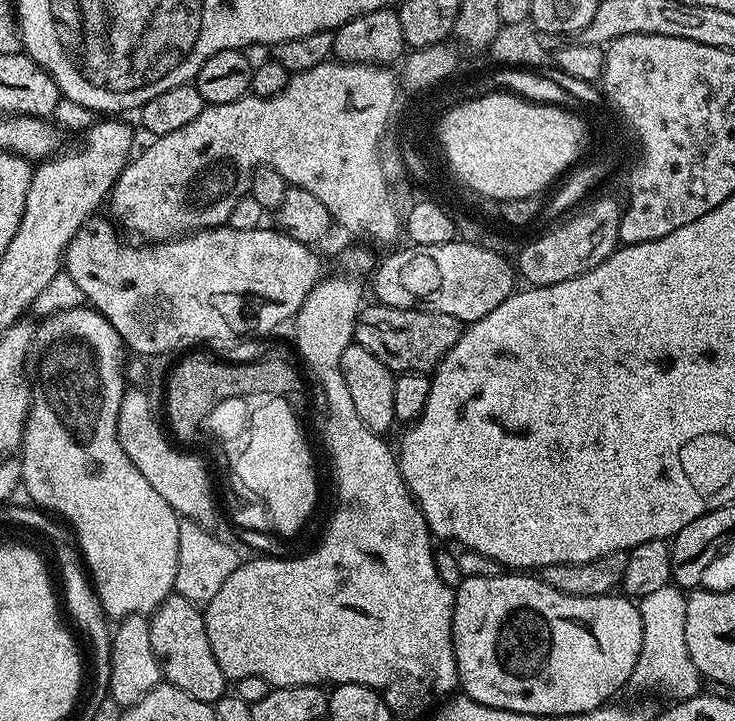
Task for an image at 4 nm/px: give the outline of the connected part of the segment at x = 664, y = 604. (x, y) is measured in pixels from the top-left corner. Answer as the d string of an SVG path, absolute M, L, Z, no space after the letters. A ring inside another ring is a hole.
M669 586L662 590L654 590L654 594L639 597L638 607L642 618L642 650L638 654L638 662L632 671L631 683L640 688L665 688L673 692L673 697L680 698L685 694L696 694L701 691L702 677L696 671L694 662L686 650L686 602L688 596L681 589Z

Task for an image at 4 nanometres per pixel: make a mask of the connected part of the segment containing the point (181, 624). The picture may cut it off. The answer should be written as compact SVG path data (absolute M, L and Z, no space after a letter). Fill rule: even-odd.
M170 595L151 613L149 628L151 647L160 661L160 671L167 683L173 684L178 690L186 690L186 694L211 705L225 695L226 677L210 650L204 613L197 605L181 596Z

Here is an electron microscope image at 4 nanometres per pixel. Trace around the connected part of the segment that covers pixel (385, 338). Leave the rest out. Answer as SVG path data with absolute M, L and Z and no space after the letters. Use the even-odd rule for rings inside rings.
M379 302L361 307L356 320L355 343L360 344L393 374L402 372L431 373L458 342L462 321L450 314L425 308L395 308Z

